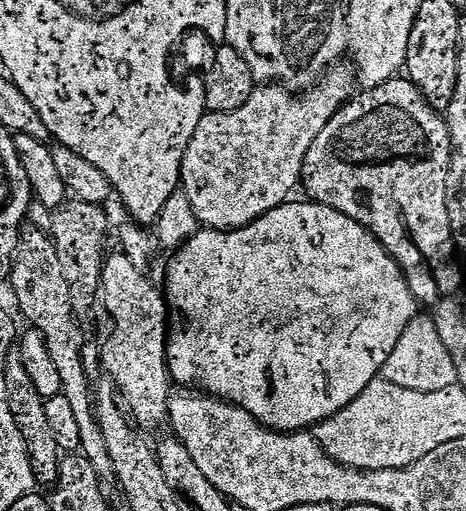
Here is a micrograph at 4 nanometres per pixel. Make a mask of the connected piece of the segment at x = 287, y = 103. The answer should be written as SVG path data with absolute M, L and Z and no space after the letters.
M341 69L330 70L317 86L310 87L304 93L294 93L280 85L258 86L239 109L227 113L214 111L201 118L199 129L195 129L195 137L191 137L181 162L180 190L190 201L202 228L233 231L271 213L271 209L290 202L292 195L289 194L298 190L301 182L307 149L311 149L315 137L323 133L327 121L331 121L338 109L345 106L355 94L354 72L337 70Z

